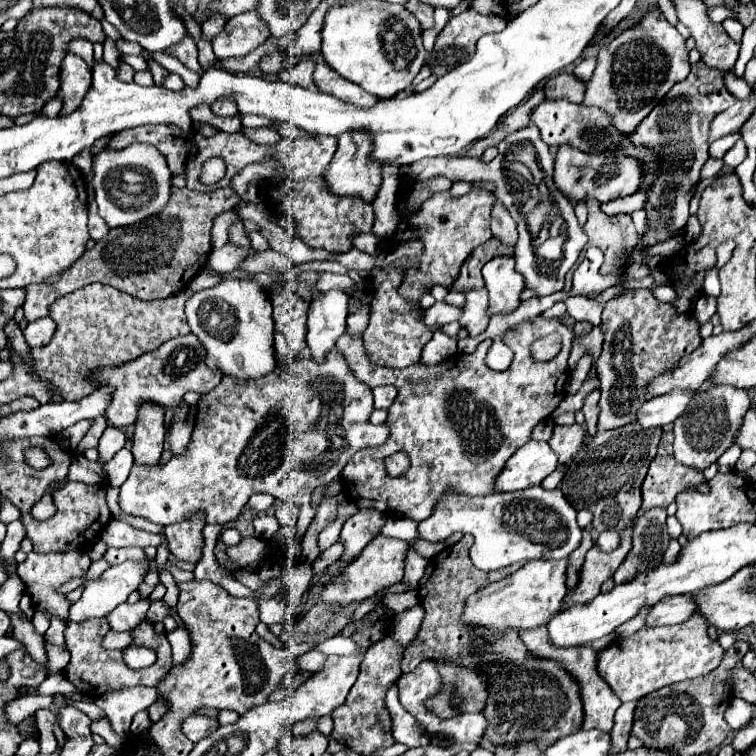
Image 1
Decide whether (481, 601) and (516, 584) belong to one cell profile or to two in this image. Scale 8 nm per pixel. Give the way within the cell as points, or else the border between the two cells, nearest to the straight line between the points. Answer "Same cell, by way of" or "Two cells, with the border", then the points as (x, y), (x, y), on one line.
Same cell, by way of (485, 602)

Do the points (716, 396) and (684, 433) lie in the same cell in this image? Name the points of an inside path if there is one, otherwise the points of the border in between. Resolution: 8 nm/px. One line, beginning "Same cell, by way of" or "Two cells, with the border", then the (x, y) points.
Same cell, by way of (697, 415)

